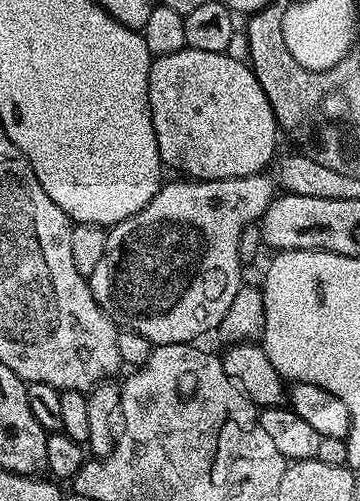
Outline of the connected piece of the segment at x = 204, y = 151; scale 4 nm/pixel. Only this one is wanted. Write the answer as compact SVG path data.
M183 49L178 52L170 52L170 56L152 59L150 68L150 80L148 81L148 103L150 104L150 116L154 124L154 136L158 140L158 152L160 153L161 163L172 170L181 170L181 175L187 176L192 180L203 180L213 182L214 180L226 180L227 178L245 178L251 174L259 174L267 171L273 165L277 157L276 134L278 127L276 117L270 108L270 100L266 100L266 92L262 92L262 84L254 76L252 67L247 61L231 58L231 53L225 52L198 52L197 50Z

